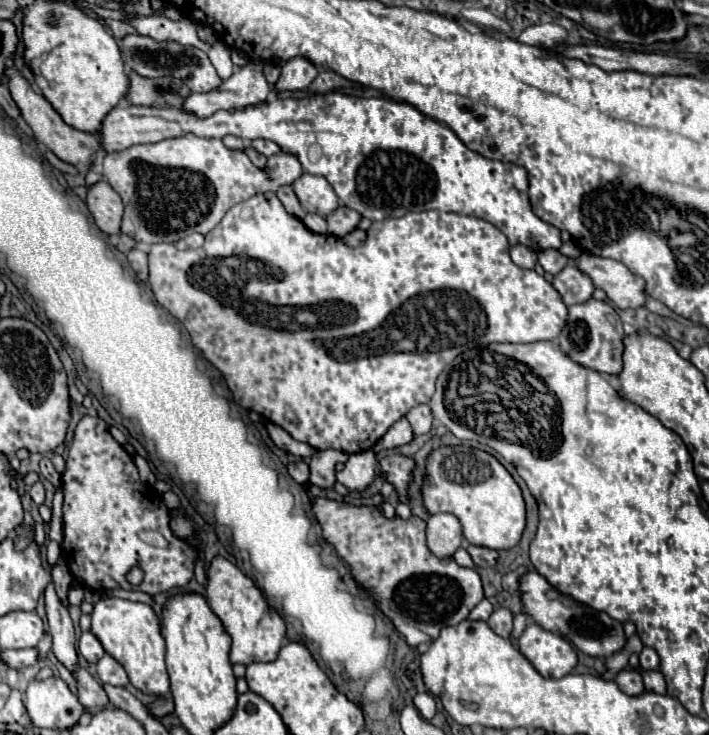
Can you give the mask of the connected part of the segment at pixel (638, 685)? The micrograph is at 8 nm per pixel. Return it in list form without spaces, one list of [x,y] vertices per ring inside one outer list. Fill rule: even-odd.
[[[628,667],[628,671],[620,671],[616,675],[616,683],[620,685],[620,689],[628,695],[638,695],[644,691],[644,683],[642,683],[642,675],[634,669]]]

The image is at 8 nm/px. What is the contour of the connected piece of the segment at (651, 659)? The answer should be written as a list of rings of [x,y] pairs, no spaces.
[[[644,647],[640,651],[640,671],[656,671],[660,667],[660,659],[658,659],[658,653],[650,647]]]

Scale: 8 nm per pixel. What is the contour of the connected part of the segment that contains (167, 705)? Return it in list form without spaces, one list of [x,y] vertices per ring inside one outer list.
[[[168,697],[168,699],[156,699],[154,701],[154,705],[150,707],[150,715],[152,717],[162,717],[162,715],[166,715],[166,713],[170,713],[174,709],[174,703],[172,703],[172,699]]]

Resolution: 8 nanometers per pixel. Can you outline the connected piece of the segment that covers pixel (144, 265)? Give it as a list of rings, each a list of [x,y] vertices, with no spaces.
[[[132,249],[128,253],[128,261],[130,261],[130,267],[134,269],[134,273],[138,275],[140,281],[148,281],[148,255],[140,249]]]

